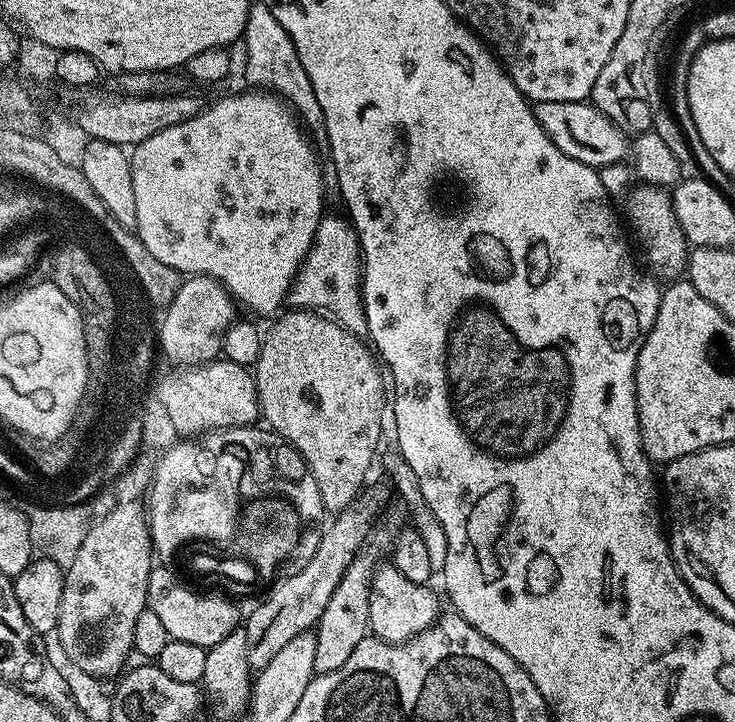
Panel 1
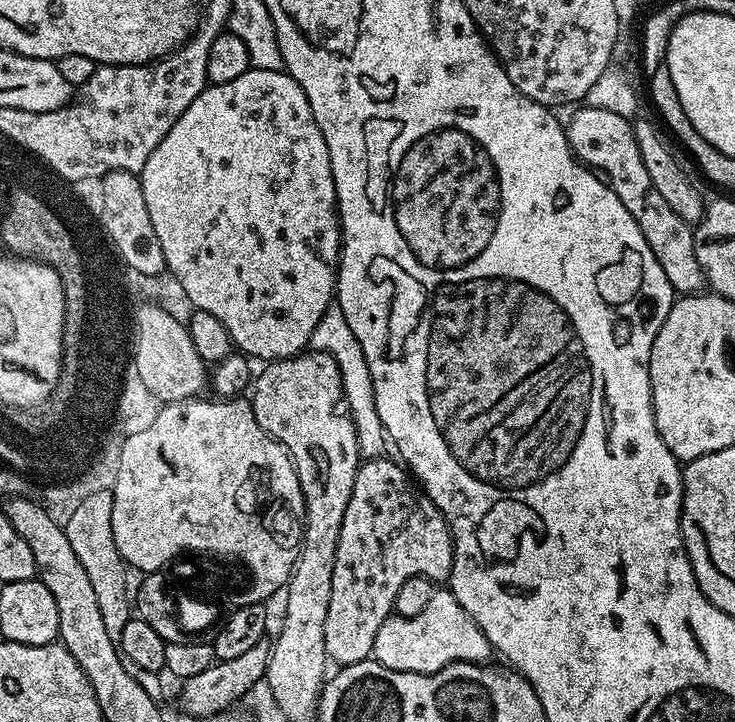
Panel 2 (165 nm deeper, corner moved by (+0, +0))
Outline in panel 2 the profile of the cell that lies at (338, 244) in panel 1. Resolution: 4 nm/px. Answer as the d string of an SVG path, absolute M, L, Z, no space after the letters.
M332 303L327 308L326 314L319 319L311 335L309 349L329 353L338 362L342 374L345 404L355 423L360 455L365 459L379 459L385 453L383 452L385 448L386 450L388 448L388 439L384 431L384 423L381 422L374 403L374 386L373 379L370 378L369 363L366 362L366 356L362 354L362 346L359 345L358 338L354 337L354 332L350 329L350 324L346 322L339 304Z

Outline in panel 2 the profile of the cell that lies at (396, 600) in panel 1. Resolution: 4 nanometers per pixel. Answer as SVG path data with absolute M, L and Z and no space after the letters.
M451 590L433 591L430 603L422 609L422 614L414 616L388 616L382 626L378 626L378 635L374 637L371 659L377 660L382 666L390 670L402 670L403 672L413 672L414 674L430 674L450 666L454 662L470 662L471 664L483 664L489 659L488 655L493 655L492 643L482 634L482 630L462 610L458 598L454 598Z

